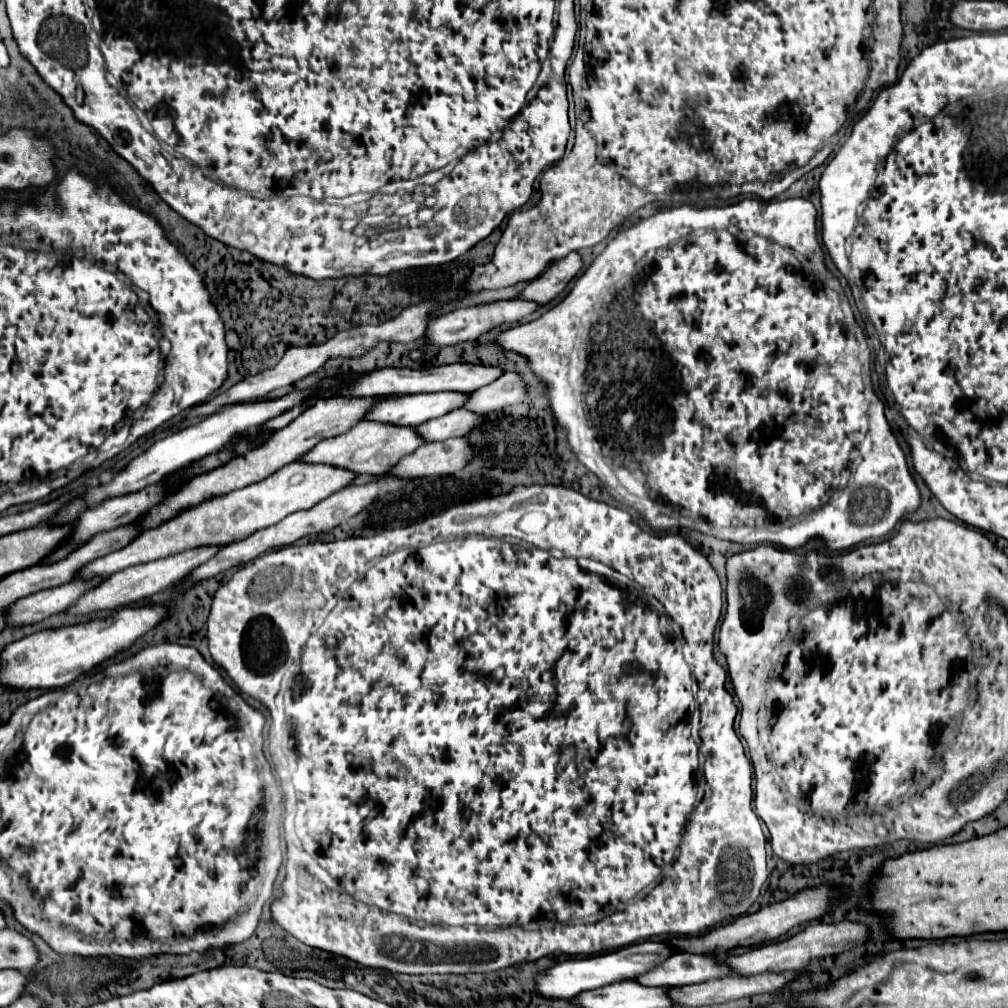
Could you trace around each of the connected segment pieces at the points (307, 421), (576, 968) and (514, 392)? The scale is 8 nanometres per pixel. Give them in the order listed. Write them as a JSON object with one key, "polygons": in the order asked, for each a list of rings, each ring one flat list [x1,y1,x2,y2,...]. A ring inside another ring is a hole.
{"polygons":[[[337,395,337,397,329,397,329,399,317,399,315,405,309,407,309,409,305,409,305,413,301,413,293,423,289,423,281,431,275,431,273,437,265,445,249,451,243,457,233,457,223,467,217,467,217,469,213,469,209,473,203,473,203,475,193,477,193,481,189,481,185,487,181,487,181,491,177,491,177,495,171,495,169,499,165,499,165,503,161,503,159,507,153,507,153,511,147,511,143,515,143,519,141,519,143,525,147,529,159,527,165,521,173,519,173,515,177,515,181,509,195,507,195,505,203,503,205,499,209,499,211,495,213,497,215,495,227,495,227,493,231,493,235,489,247,487,251,483,257,483,257,481,261,481,265,477,269,477,271,473,275,473,283,465,299,459,305,451,309,451,321,439,337,437,337,435,349,431,349,427,355,427,359,421,365,419,367,411,371,411,373,405,377,401,383,401,383,399,391,399,391,397,379,397,379,399,375,399,375,397,343,397,343,395]],[[643,941,643,943,635,943,629,947,621,947,617,951,609,951,603,955,595,955,589,959,571,959,571,961,563,961,559,965,555,965,551,971,545,971,537,977,537,991,545,997,557,997,557,999,571,999,587,989,597,989,597,987,605,987,609,983,619,983,619,981,635,981,641,975,645,975,645,971,651,971,653,967,657,967,657,963,663,963,665,959,677,955,679,951,669,945,667,941]],[[507,371,497,381,473,391,465,409,477,411,477,413,501,411,509,405,521,403,521,399,525,399,523,377,517,375,515,371]]]}

